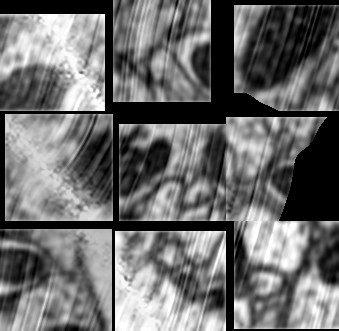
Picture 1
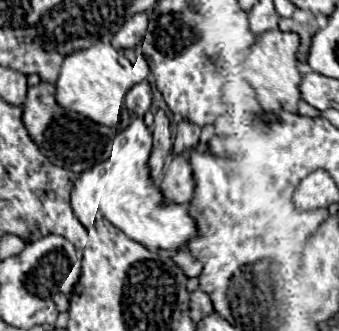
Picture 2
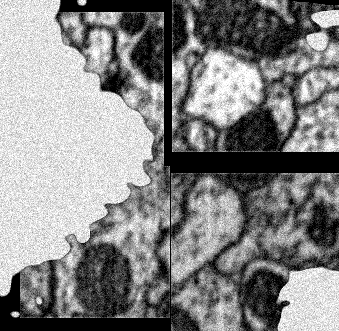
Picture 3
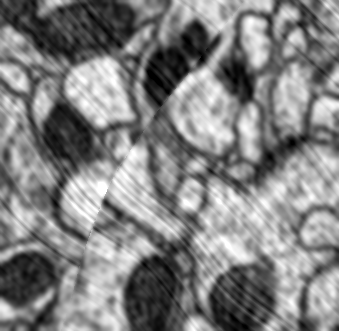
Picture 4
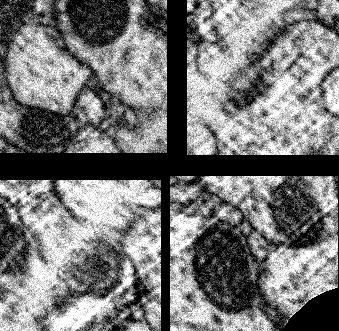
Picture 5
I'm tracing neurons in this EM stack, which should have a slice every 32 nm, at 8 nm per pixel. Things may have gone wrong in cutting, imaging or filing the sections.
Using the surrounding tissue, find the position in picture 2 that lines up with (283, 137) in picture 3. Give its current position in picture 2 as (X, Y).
(35, 137)

